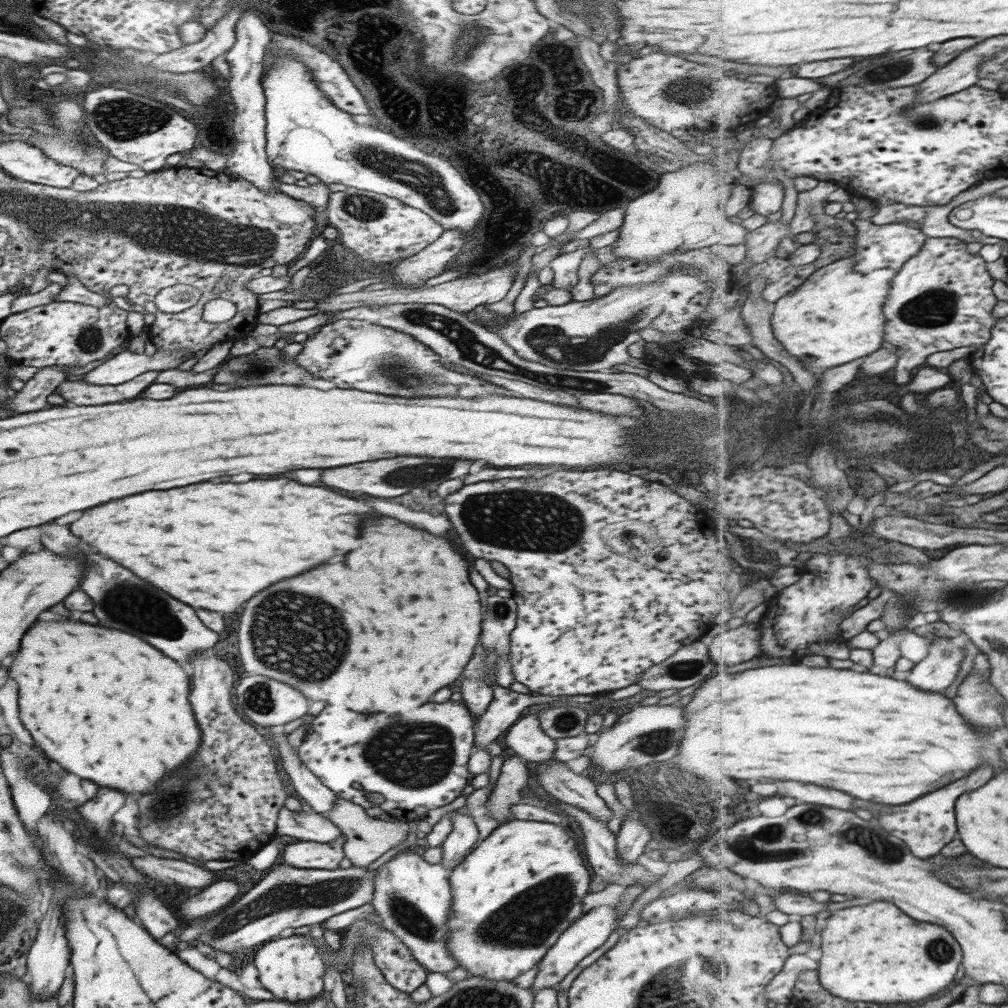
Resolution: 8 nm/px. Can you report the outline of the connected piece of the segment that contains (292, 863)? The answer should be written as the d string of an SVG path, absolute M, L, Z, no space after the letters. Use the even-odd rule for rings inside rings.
M345 837L331 840L330 844L321 842L289 843L280 855L279 863L293 868L314 868L321 870L337 869L344 858L342 845Z

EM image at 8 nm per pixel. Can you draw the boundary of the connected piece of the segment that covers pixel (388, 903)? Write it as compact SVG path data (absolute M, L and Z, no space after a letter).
M413 848L405 849L376 868L370 904L378 914L382 927L403 942L417 964L431 973L445 974L458 967L447 951L446 943L452 901L448 880L450 872L441 862L430 863L412 851Z

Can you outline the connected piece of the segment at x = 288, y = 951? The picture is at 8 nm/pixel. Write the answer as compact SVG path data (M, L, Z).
M291 935L268 941L255 952L254 966L261 986L275 996L275 999L299 1002L315 998L323 992L321 976L325 972L315 940L308 935Z

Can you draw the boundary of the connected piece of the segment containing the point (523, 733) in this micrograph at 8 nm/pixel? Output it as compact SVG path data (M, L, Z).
M536 713L517 719L505 733L504 743L525 762L552 758L555 741L540 729Z

